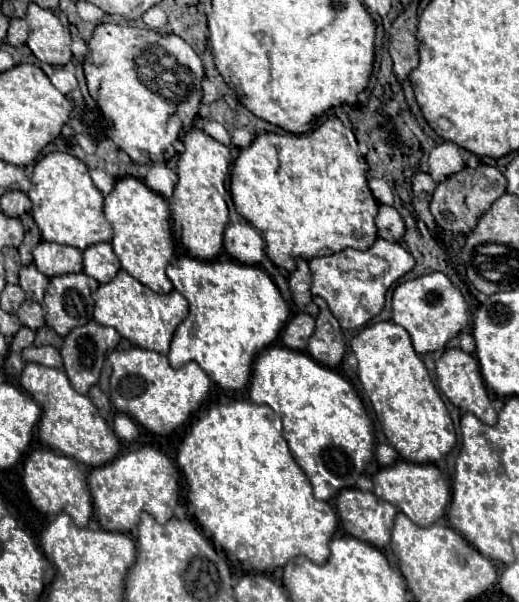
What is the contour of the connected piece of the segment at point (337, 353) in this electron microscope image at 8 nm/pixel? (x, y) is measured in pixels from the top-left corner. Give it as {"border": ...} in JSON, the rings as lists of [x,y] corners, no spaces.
{"border":[[[313,296],[315,304],[321,308],[317,316],[317,326],[315,332],[309,340],[307,352],[321,364],[335,368],[345,354],[345,340],[343,340],[343,330],[337,322],[337,318],[331,314],[327,302],[319,296]]]}

